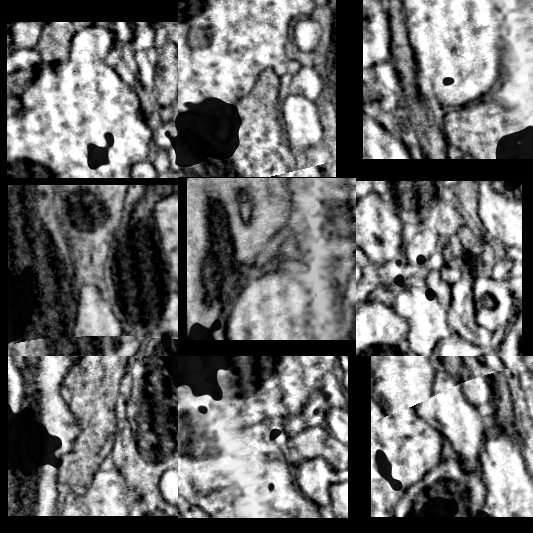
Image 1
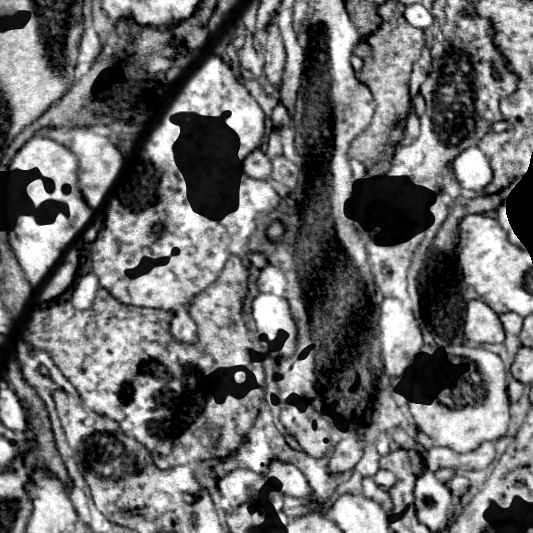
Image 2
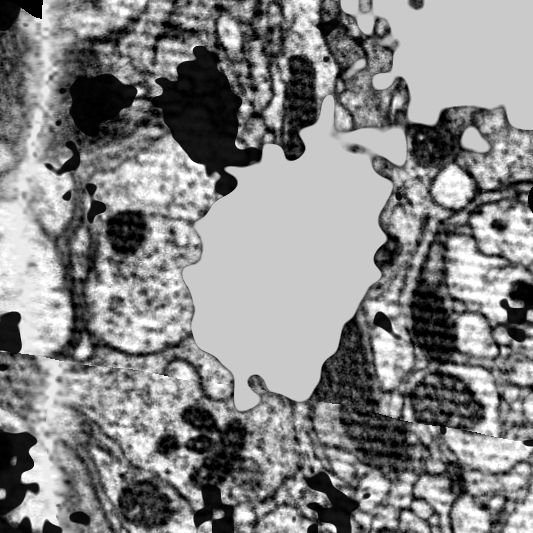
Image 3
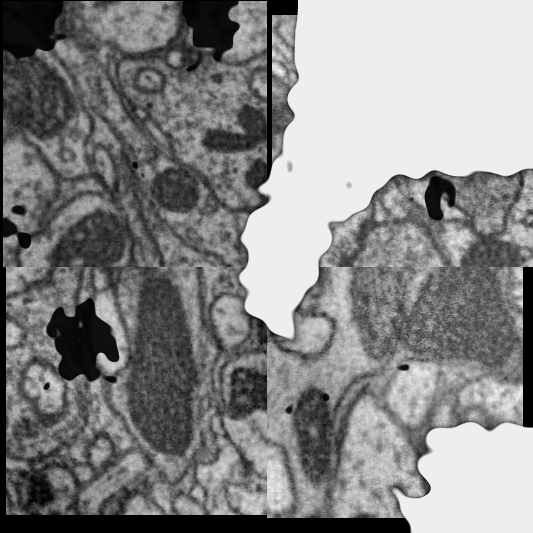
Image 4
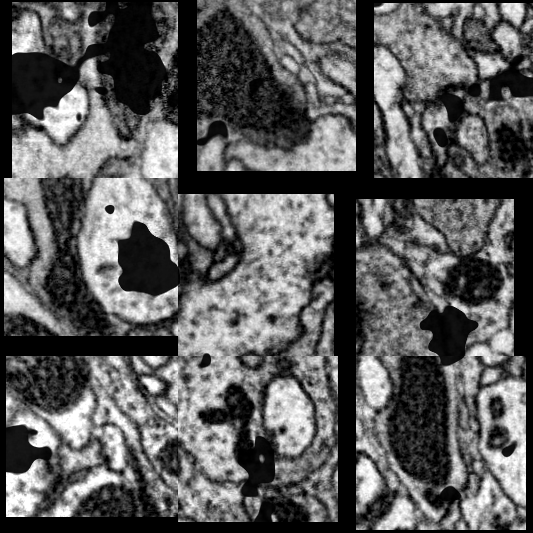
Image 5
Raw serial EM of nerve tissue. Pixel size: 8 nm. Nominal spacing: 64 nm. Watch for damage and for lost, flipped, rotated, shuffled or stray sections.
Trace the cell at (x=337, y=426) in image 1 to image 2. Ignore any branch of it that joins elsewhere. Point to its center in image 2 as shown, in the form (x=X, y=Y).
(x=287, y=478)

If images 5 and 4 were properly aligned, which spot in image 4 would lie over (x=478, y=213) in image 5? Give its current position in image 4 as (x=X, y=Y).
(x=504, y=196)

